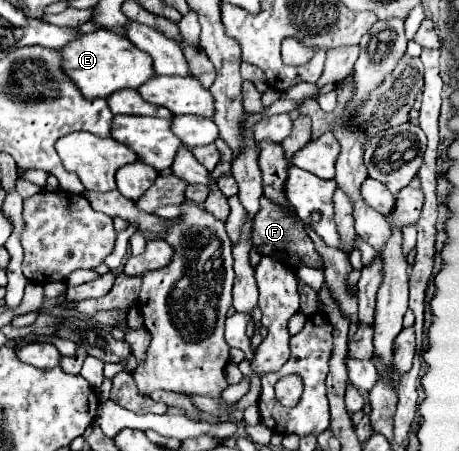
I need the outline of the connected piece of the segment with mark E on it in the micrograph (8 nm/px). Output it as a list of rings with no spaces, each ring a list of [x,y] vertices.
[[[104,28],[80,34],[78,38],[74,38],[74,42],[62,46],[60,58],[62,72],[66,74],[66,78],[70,78],[70,82],[74,82],[74,86],[78,86],[82,96],[88,100],[106,98],[122,88],[138,88],[154,76],[152,60],[148,54],[142,54],[142,50],[138,50],[128,38]]]

